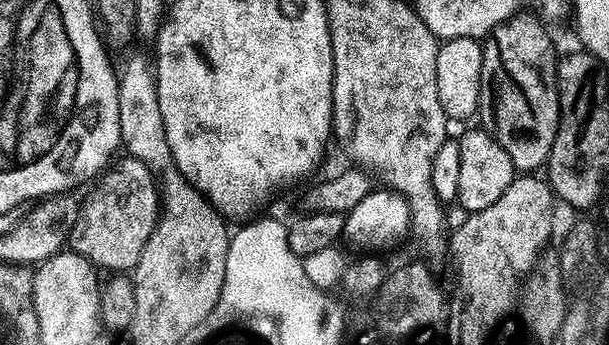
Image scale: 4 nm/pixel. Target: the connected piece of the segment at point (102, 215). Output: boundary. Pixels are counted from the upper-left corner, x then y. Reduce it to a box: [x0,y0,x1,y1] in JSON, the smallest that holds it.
[67,156,159,271]

